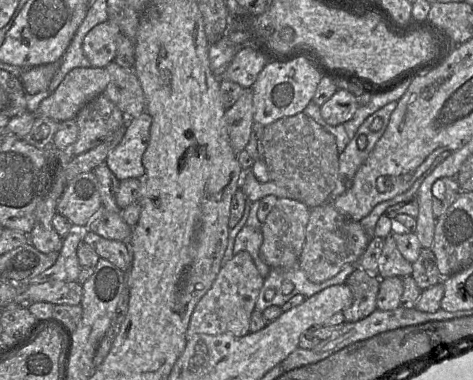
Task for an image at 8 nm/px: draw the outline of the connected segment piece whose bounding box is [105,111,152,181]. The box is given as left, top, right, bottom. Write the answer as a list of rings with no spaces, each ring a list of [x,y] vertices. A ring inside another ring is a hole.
[[[147,111],[128,118],[122,140],[109,152],[105,162],[119,181],[145,176],[142,156],[149,143],[151,123]]]

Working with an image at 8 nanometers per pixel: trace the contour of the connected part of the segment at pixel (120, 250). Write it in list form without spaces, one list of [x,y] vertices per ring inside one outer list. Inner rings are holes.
[[[83,229],[83,241],[89,244],[100,258],[113,263],[121,271],[127,272],[130,269],[132,249],[125,242],[105,239],[88,229]]]

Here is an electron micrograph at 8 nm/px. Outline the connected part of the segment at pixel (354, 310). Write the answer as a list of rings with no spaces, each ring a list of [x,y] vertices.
[[[357,267],[347,278],[346,284],[353,293],[353,303],[343,311],[345,322],[356,322],[377,309],[380,278]]]

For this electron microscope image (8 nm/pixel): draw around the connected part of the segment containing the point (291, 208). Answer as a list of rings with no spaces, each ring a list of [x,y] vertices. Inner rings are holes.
[[[278,198],[261,226],[263,242],[260,247],[260,256],[270,268],[298,267],[298,259],[305,242],[305,229],[310,210],[308,206],[298,200]]]

